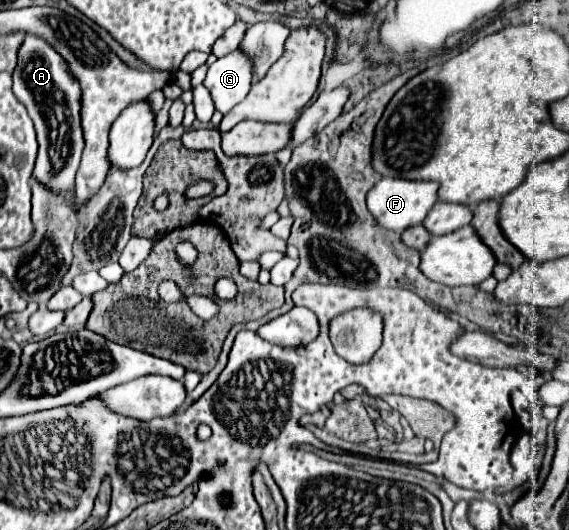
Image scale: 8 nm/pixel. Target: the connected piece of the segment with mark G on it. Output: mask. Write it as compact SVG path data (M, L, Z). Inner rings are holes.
M234 51L220 57L210 65L204 85L208 87L216 111L226 115L236 103L240 103L250 91L250 59L242 51Z

